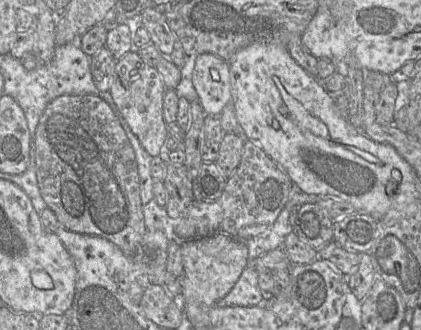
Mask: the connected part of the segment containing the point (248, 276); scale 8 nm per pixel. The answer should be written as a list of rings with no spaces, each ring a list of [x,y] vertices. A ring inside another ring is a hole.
[[[247,266],[241,273],[233,288],[215,305],[227,306],[256,306],[264,303],[258,285],[258,272]]]

